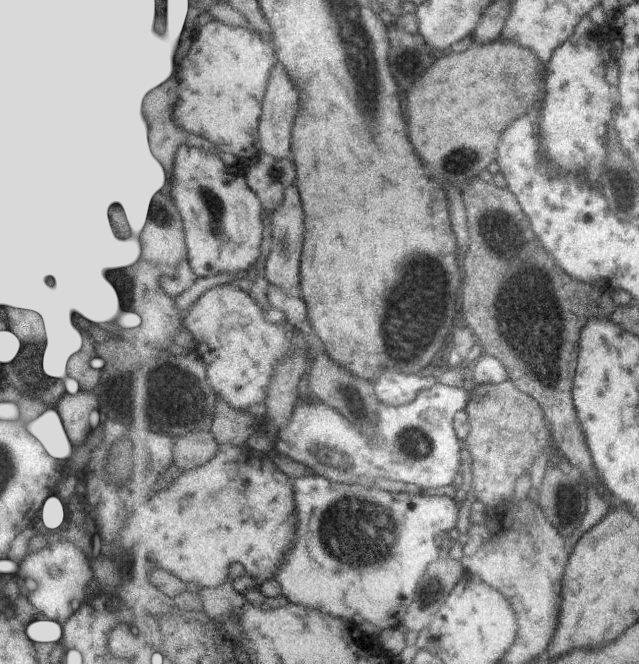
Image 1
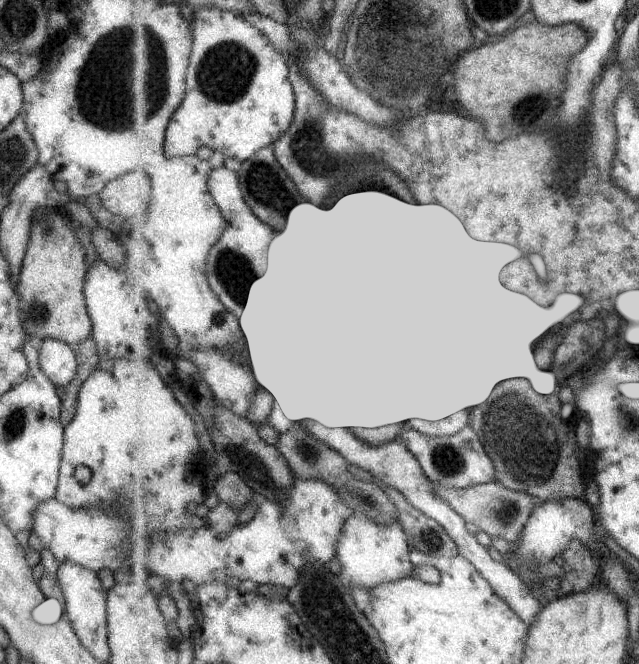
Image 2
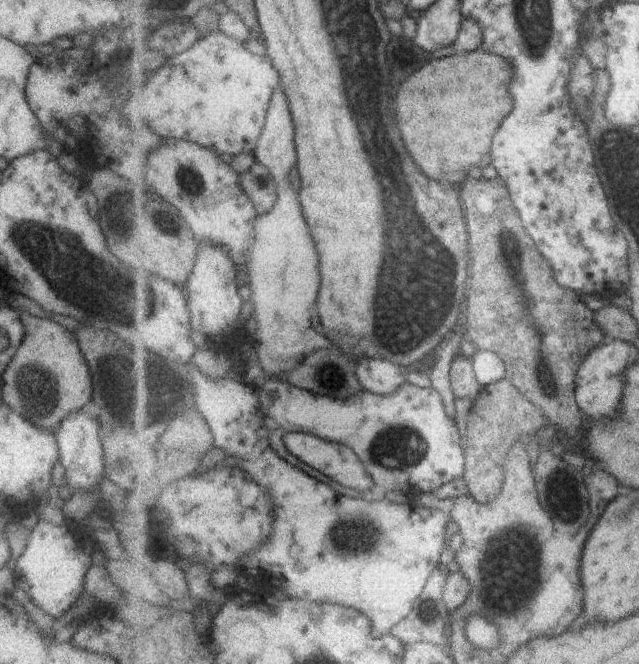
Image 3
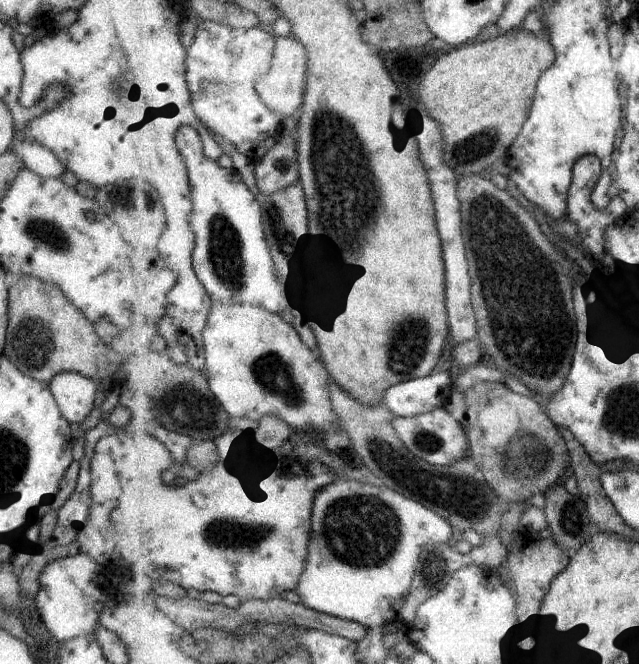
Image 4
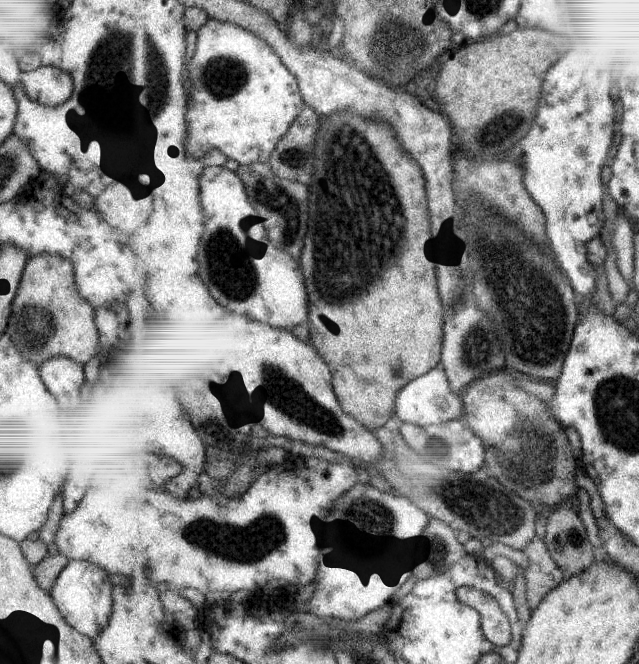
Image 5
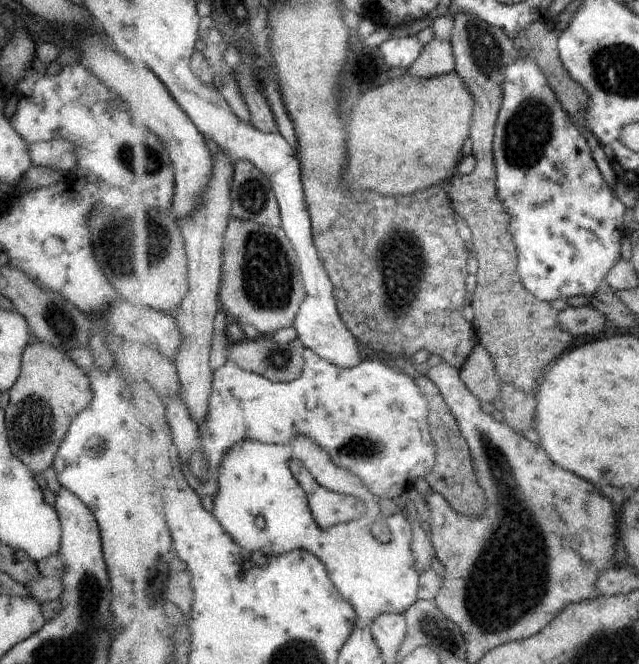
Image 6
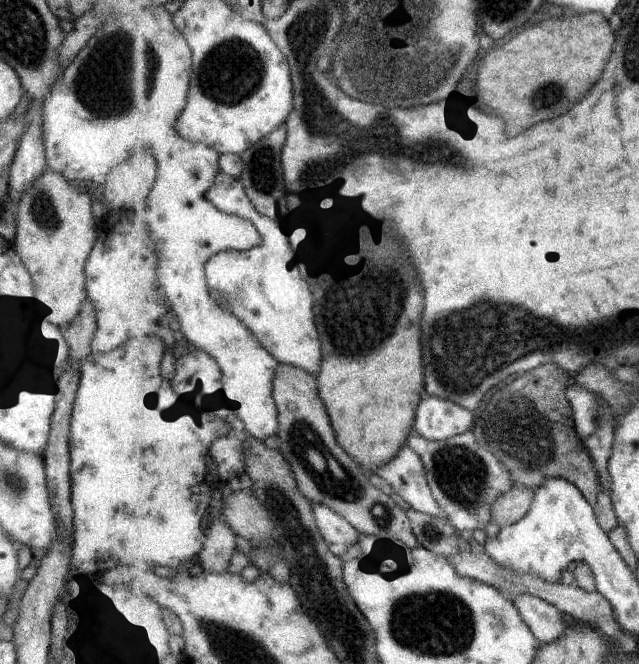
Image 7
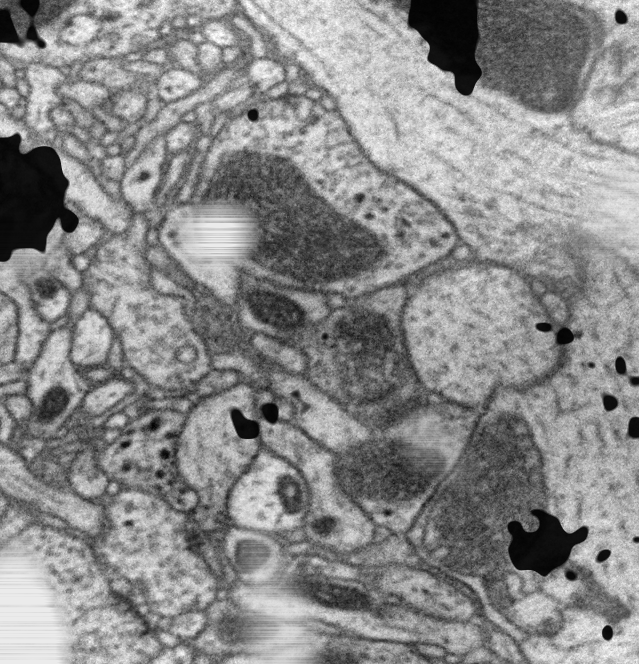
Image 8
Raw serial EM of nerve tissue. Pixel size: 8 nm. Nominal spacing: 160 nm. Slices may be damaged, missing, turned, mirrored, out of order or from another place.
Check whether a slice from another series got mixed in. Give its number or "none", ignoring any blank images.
8

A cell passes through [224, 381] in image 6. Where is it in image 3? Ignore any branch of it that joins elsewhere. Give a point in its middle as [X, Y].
[409, 442]

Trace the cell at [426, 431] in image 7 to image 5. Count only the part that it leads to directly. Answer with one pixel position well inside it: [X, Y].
[427, 401]

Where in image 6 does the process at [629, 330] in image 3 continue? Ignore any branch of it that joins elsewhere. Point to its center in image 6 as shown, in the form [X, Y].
[580, 321]

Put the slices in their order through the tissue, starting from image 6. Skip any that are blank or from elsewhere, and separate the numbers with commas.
6, 3, 1, 4, 5, 2, 7

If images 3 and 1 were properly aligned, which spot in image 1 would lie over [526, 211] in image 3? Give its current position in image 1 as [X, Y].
[526, 211]

